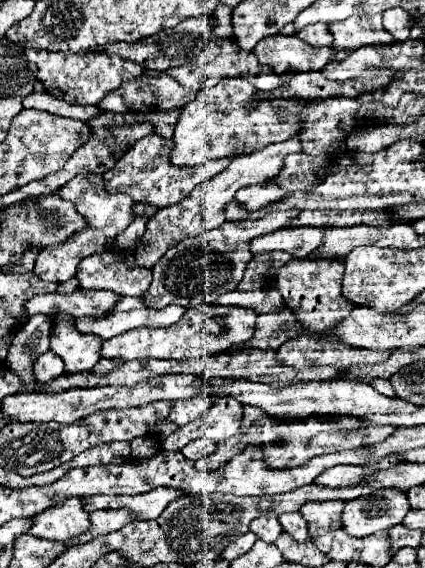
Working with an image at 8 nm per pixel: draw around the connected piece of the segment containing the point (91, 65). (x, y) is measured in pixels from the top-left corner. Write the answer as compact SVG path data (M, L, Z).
M27 49L25 53L27 59L37 65L37 79L43 83L45 91L71 105L97 105L105 93L143 73L141 65L121 57L111 57L107 53L47 53L35 49Z

